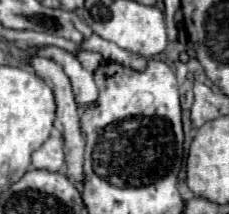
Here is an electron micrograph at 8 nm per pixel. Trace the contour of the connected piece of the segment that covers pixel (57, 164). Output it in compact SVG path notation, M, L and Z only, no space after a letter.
M53 134L35 154L33 154L33 168L47 170L47 172L61 172L65 164L65 154L63 154L63 142L59 134Z

